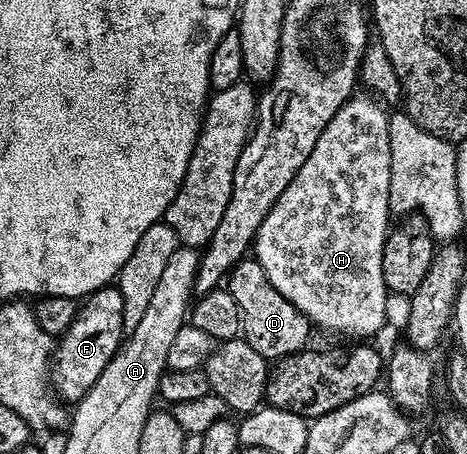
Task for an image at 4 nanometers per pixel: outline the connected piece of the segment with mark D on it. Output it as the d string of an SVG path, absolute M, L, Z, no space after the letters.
M244 258L235 266L228 277L228 291L236 298L236 306L240 306L242 315L242 332L244 338L268 362L277 362L283 356L291 356L293 352L301 352L310 340L312 325L306 316L272 286L259 266L257 260Z

